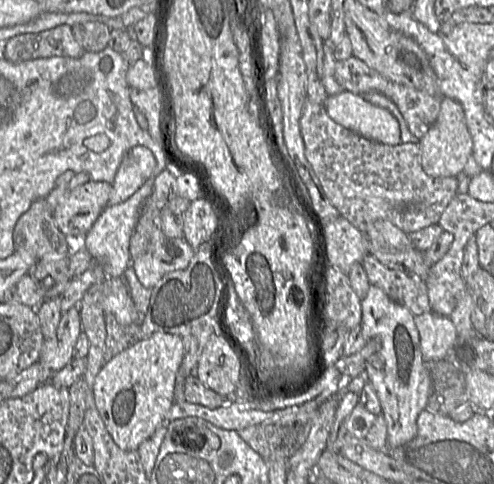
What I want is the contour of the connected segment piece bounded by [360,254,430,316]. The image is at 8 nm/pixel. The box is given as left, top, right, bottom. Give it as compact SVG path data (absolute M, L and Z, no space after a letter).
M367 254L361 263L371 285L382 289L392 300L407 307L414 316L430 311L426 281L405 271L391 269Z

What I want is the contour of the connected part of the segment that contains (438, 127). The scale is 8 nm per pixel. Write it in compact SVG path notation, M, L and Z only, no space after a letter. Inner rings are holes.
M443 97L440 112L434 124L418 141L421 154L421 166L431 177L456 177L463 169L473 152L473 141L466 125L464 110L456 100Z

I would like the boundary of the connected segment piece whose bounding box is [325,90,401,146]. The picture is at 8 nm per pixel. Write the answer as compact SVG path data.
M344 90L328 96L325 108L335 122L368 140L392 146L401 143L397 118L389 110L366 101L360 94Z

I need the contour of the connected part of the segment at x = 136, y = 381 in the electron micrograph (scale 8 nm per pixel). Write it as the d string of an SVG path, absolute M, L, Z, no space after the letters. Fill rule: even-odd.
M157 332L137 341L103 364L92 387L94 402L106 430L122 450L137 450L160 425L166 424L165 416L174 404L176 374L184 355L185 347L181 336Z

